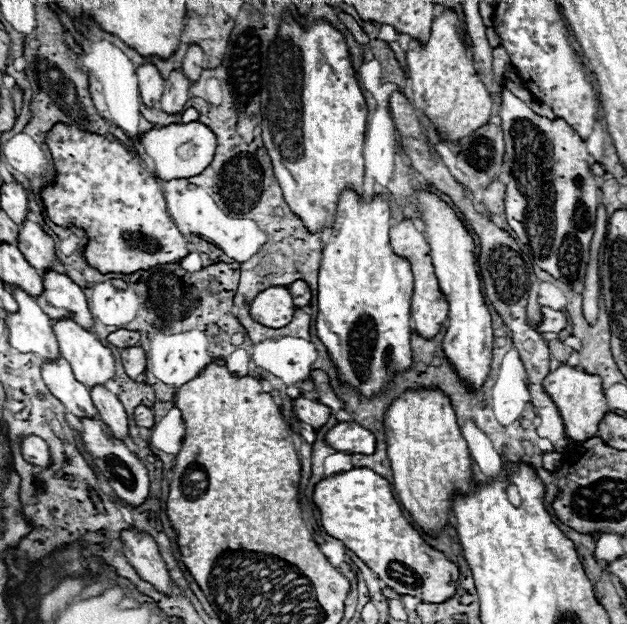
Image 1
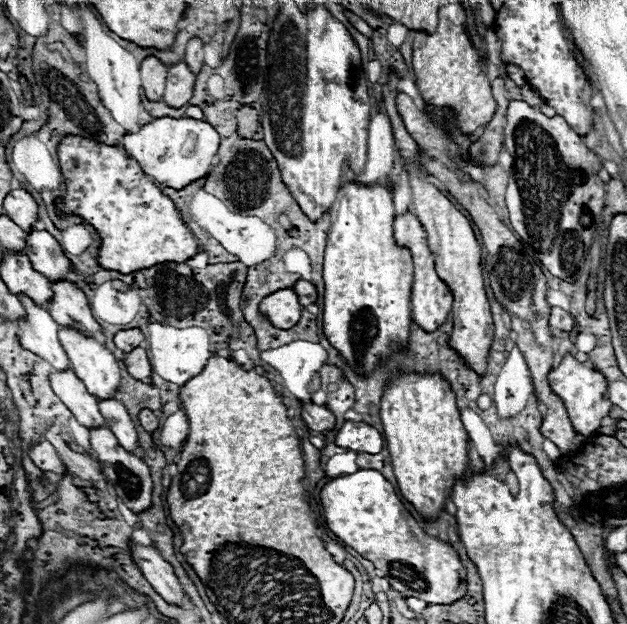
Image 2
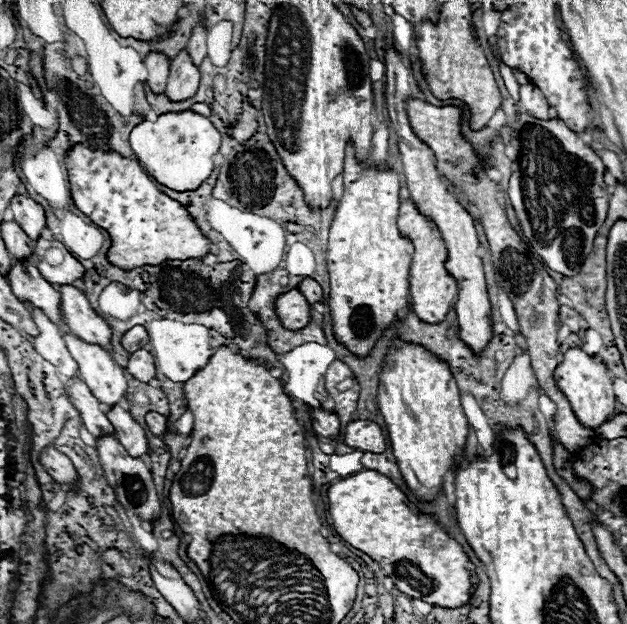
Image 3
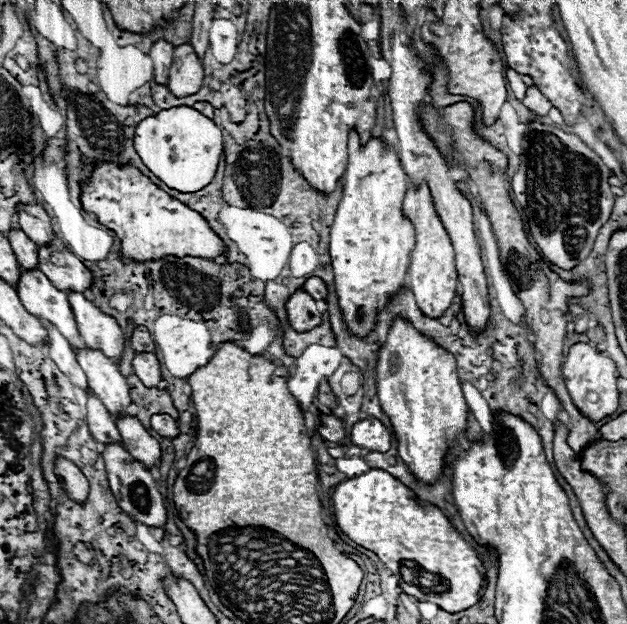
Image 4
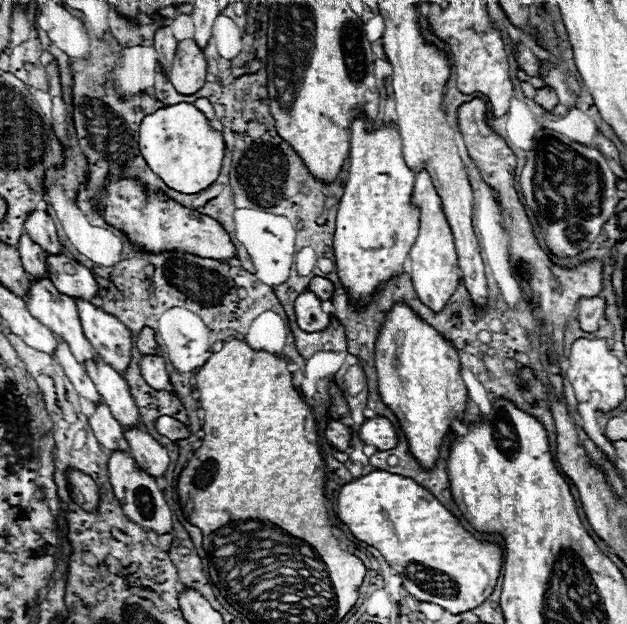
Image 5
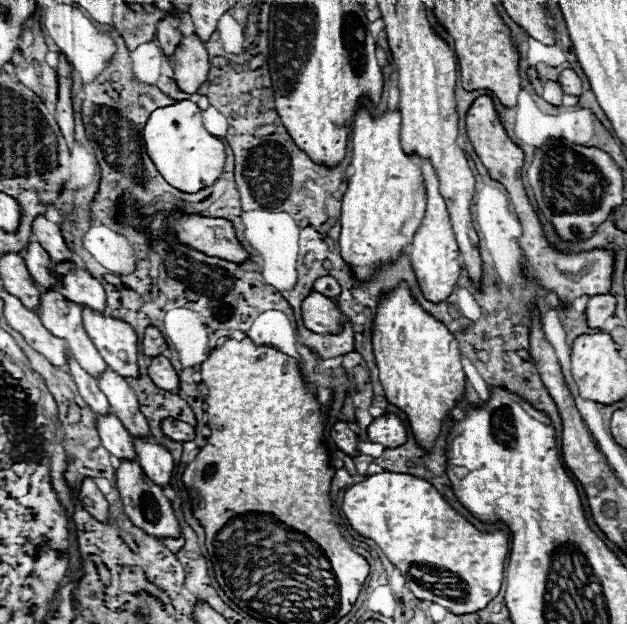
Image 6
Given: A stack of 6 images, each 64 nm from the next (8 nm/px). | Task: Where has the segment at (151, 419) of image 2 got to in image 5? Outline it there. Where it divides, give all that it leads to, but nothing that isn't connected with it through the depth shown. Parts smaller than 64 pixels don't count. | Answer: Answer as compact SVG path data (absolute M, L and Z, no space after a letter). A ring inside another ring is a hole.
M160 416L160 418L156 420L156 430L158 430L162 436L166 436L166 438L170 438L170 440L174 440L174 442L190 436L190 430L188 430L180 420L176 420L176 418L172 418L172 416Z

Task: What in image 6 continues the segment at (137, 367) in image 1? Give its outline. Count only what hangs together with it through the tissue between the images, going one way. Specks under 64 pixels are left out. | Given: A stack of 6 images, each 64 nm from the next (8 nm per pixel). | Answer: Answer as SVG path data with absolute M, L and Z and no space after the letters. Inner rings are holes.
M166 356L152 358L152 364L148 368L148 376L162 390L172 390L172 392L180 390L180 376L178 376L178 372L174 370L174 366L170 364L170 360Z

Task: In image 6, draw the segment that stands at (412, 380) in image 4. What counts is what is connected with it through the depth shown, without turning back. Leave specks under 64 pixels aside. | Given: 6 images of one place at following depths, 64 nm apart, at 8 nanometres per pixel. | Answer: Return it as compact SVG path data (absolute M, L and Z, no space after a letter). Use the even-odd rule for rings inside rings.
M400 282L392 292L382 294L378 298L374 332L372 332L372 346L374 346L376 364L380 370L380 382L384 386L384 394L386 394L388 402L392 402L394 406L404 410L416 440L424 442L424 446L428 446L428 450L430 450L432 442L436 442L436 438L440 434L444 416L448 416L448 412L460 402L460 398L464 394L466 376L464 376L462 362L460 362L458 340L442 322L438 322L430 312L426 312L416 302L408 284Z

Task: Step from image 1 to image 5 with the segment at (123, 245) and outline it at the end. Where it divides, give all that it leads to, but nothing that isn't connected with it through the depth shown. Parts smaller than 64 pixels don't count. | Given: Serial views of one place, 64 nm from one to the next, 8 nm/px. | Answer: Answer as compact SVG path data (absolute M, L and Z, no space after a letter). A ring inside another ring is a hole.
M110 178L108 192L100 198L100 206L104 206L104 220L114 228L124 230L130 242L134 246L142 246L146 252L188 250L190 254L200 254L202 258L236 258L236 246L232 244L230 234L218 220L204 216L196 210L188 210L180 206L176 200L168 200L164 194L144 192L138 180Z

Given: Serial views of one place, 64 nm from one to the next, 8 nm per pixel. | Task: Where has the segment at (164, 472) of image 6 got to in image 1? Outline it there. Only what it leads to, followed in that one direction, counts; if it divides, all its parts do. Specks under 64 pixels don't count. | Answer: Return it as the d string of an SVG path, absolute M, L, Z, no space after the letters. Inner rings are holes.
M94 386L90 390L92 400L96 402L96 410L100 414L100 420L112 430L112 434L118 440L126 440L130 436L130 426L128 426L128 414L122 406L122 402L106 388L102 386Z

